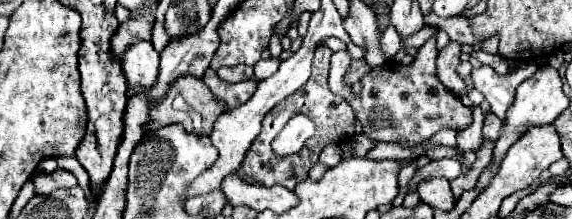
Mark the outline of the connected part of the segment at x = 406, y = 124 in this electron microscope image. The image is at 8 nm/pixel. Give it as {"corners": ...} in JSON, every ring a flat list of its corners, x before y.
{"corners":[[431,36,415,56,411,64,403,65,389,60,385,66,373,68,363,80,363,88,357,94,357,118,363,122,363,134,379,140,379,142,407,142,407,144,419,144,423,140,429,140,433,134,437,134,443,128,455,128,463,130,473,122,471,108,467,108,455,94,443,88,443,84,437,80,437,70,435,70,435,58,437,58,437,48,435,48,435,36]]}

